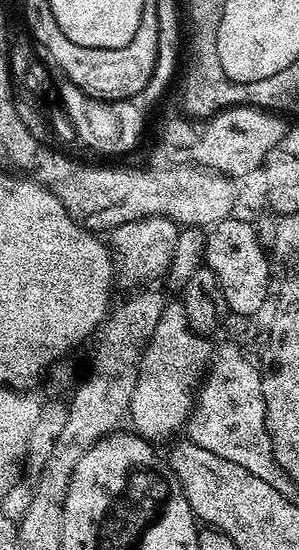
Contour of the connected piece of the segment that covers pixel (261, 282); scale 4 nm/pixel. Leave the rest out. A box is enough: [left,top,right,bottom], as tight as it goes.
[205,215,271,317]

